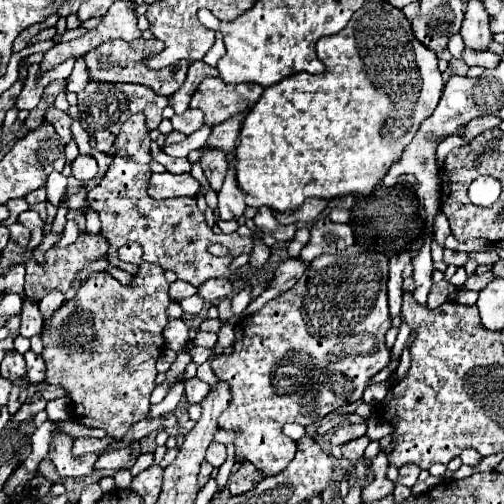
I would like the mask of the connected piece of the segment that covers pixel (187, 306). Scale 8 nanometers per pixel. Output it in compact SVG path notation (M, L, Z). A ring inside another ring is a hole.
M190 296L190 298L184 298L180 302L180 306L184 308L186 314L200 314L206 308L206 302L202 298L198 298L198 296Z

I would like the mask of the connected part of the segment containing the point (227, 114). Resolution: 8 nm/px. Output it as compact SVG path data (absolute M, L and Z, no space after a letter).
M204 78L198 90L190 100L190 108L200 108L204 112L204 122L208 126L216 126L234 118L238 114L246 114L262 96L264 88L258 84L224 84L220 78Z

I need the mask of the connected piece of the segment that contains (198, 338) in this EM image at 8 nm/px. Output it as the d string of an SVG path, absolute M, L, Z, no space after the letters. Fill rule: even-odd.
M198 332L198 334L194 336L194 344L204 346L204 348L214 348L216 340L218 340L218 336L216 336L214 332Z

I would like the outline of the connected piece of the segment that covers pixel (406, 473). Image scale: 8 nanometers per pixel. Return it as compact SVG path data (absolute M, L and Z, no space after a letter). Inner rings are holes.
M404 464L400 470L398 470L398 482L402 486L414 486L416 480L418 480L418 474L420 474L420 468L416 464Z

